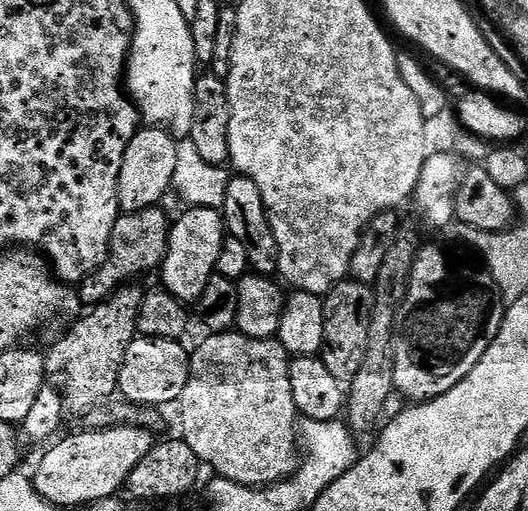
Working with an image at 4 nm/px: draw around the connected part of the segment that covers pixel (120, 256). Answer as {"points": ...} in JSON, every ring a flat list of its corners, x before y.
{"points":[[156,207,145,211,124,213,113,227,107,257,84,279,78,282,77,292,84,306,94,307,107,300,116,289,134,282,135,277,147,273,160,264,165,252,165,225,163,229,162,208]]}

